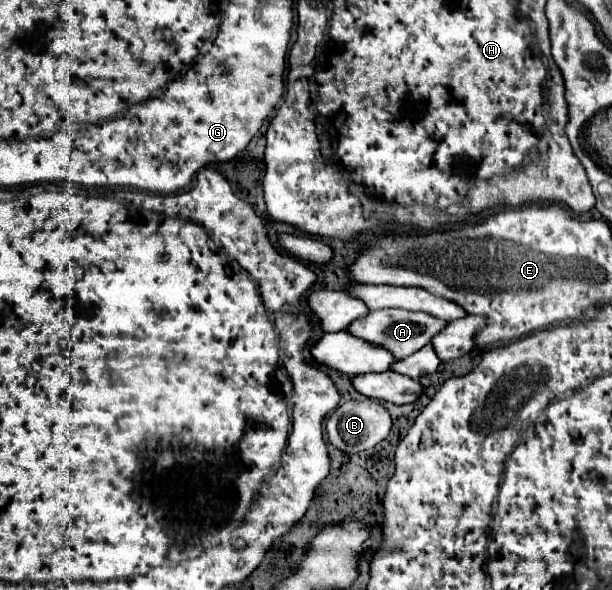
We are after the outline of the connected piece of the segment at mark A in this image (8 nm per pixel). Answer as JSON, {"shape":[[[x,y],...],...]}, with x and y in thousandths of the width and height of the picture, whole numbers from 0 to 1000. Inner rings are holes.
{"shape":[[[631,522],[631,525],[605,525],[595,539],[582,539],[582,546],[572,546],[565,559],[575,563],[575,569],[592,573],[595,580],[627,586],[634,597],[641,597],[641,603],[647,610],[657,610],[657,607],[676,600],[680,593],[686,593],[690,586],[696,586],[725,553],[729,553],[729,546],[706,539],[703,532],[693,532],[693,529]]]}

